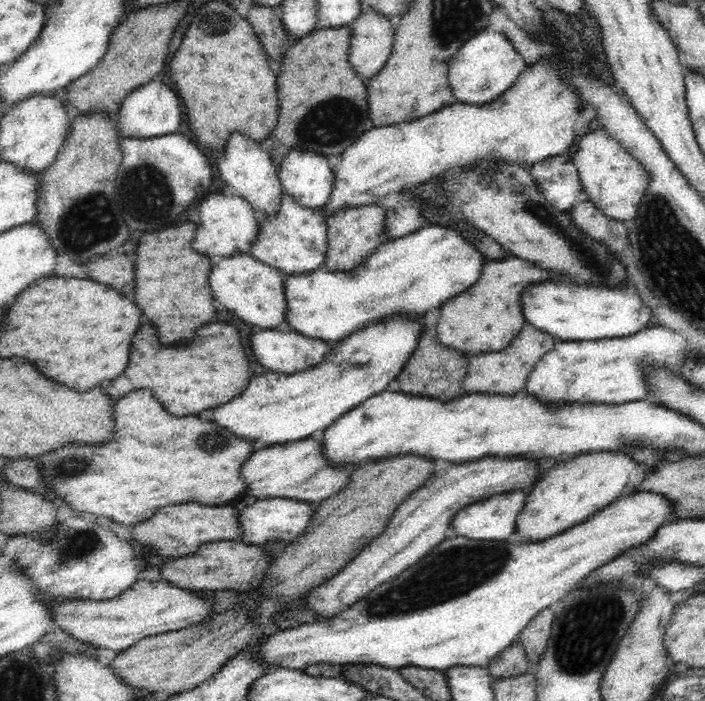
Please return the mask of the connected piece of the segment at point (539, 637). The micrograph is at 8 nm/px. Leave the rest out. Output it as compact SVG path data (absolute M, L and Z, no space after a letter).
M551 607L545 608L530 620L518 637L524 651L526 651L526 657L528 657L532 671L537 668L540 658L547 650L554 619L554 610Z

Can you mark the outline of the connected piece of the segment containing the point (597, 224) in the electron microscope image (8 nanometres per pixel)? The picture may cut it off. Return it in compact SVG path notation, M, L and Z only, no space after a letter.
M582 202L576 208L569 210L574 218L574 223L586 234L594 234L594 238L602 238L610 250L618 250L618 254L624 252L628 244L628 230L617 219L610 219L604 211L600 210L592 202Z

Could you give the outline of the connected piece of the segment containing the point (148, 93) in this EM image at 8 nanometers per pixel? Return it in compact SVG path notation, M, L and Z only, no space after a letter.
M150 81L135 87L123 99L122 106L116 113L116 126L124 137L152 138L164 134L176 134L182 132L180 130L182 122L184 122L182 102L178 102L174 90L170 90L164 82Z

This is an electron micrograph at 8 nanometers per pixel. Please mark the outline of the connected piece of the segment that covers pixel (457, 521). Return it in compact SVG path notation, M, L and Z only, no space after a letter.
M528 489L492 495L459 510L452 519L458 536L475 541L504 540L514 534L515 519L526 502Z

